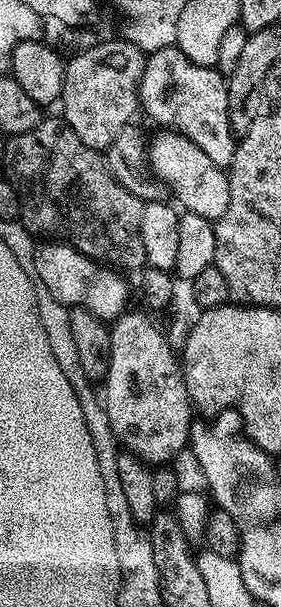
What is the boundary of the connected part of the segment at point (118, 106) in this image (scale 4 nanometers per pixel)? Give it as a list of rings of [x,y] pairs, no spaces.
[[[99,40],[88,52],[73,55],[66,62],[60,99],[61,117],[88,144],[88,148],[105,152],[116,140],[120,128],[131,125],[134,109],[139,109],[138,81],[146,66],[143,51],[130,40]]]

